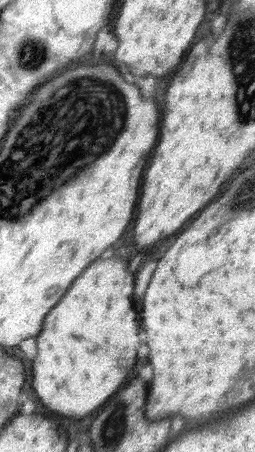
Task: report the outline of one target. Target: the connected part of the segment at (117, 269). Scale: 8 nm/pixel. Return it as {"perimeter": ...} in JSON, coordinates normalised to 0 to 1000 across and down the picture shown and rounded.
{"perimeter":[[[455,564],[416,571],[384,569],[314,604],[251,657],[173,701],[165,732],[141,743],[141,790],[122,805],[125,854],[157,894],[196,912],[322,925],[345,912],[376,907],[478,854],[502,836],[502,819],[533,805],[541,779],[541,721],[533,721],[533,686],[525,686],[525,606],[494,606],[518,593],[525,575],[486,575]]]}

